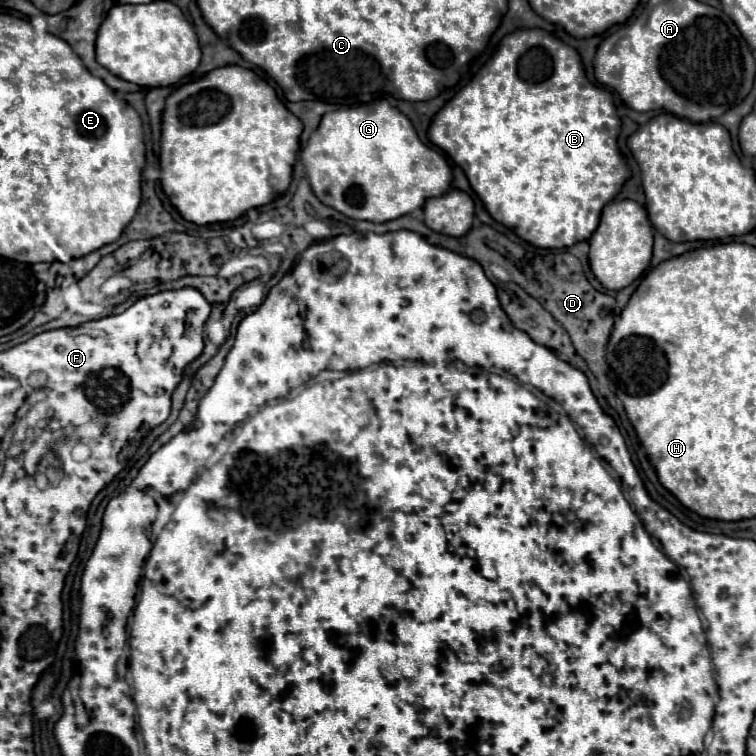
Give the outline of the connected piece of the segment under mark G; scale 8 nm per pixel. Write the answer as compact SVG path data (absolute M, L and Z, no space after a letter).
M386 99L356 107L341 107L326 113L318 129L310 135L308 145L302 149L300 161L306 169L312 191L324 205L334 207L350 219L364 219L372 223L392 221L416 209L422 209L426 199L444 195L452 183L452 169L446 157L424 145L418 139L410 119L392 107Z

